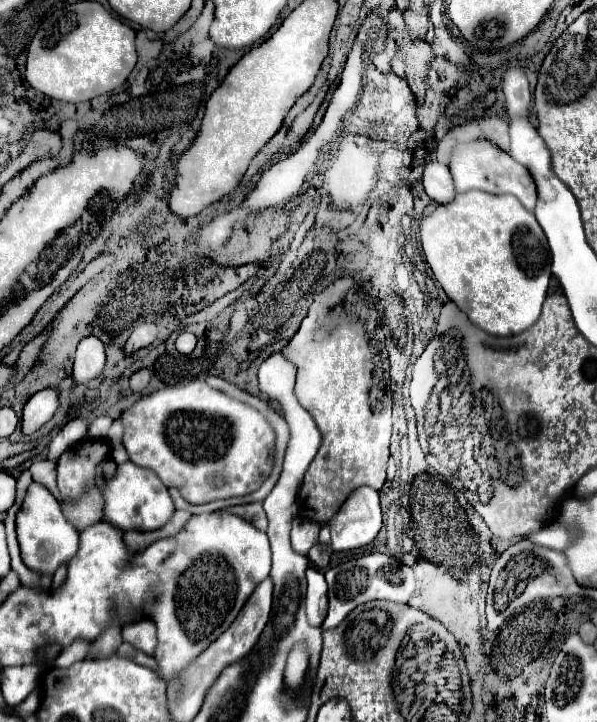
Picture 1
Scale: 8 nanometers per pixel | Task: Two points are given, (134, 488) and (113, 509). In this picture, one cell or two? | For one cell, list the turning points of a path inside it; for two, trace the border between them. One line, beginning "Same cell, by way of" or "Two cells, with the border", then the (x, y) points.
Same cell, by way of (123, 497)

